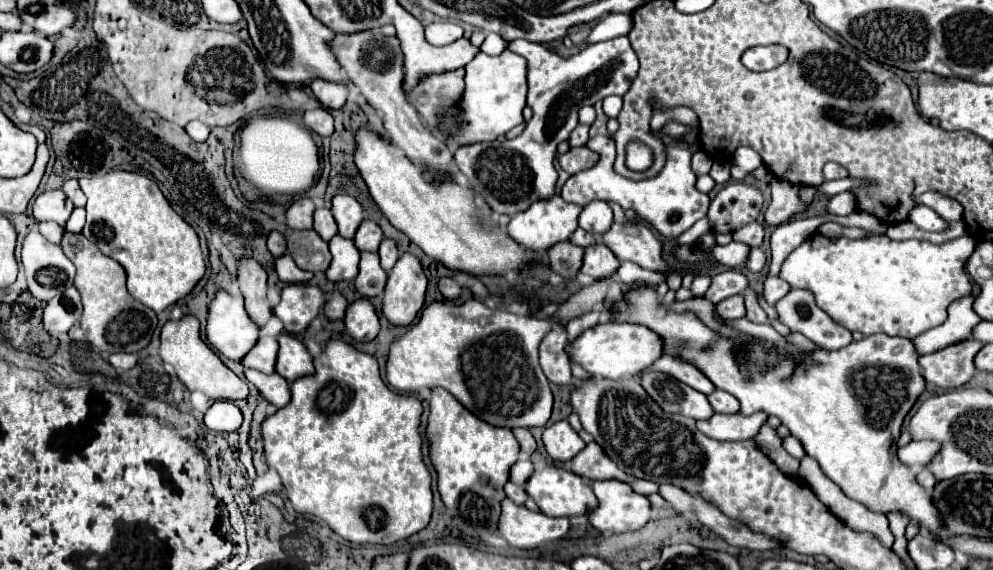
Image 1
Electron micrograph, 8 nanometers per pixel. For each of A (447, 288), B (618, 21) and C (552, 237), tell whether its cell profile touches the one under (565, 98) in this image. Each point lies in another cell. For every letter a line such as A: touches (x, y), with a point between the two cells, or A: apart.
A: apart
B: touches (607, 40)
C: touches (532, 204)

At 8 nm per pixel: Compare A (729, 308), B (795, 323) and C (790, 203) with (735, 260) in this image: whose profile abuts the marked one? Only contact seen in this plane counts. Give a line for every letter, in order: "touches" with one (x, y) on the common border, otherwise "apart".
A: apart
B: apart
C: apart

